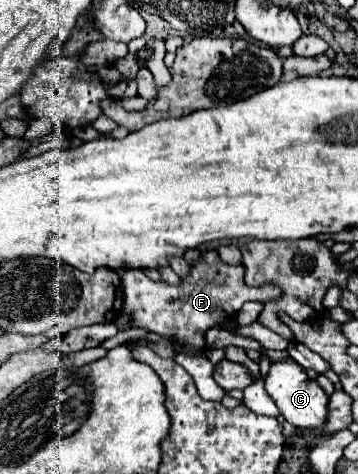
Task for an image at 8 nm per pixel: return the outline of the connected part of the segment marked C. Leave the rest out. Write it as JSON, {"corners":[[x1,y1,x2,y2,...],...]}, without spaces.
{"corners":[[291,358,271,362,271,368,265,376,265,392,275,400,277,408,285,416,287,422,291,422,297,428,321,428,325,424,327,416,327,394,321,390,317,380,311,380,303,376,305,370]]}

